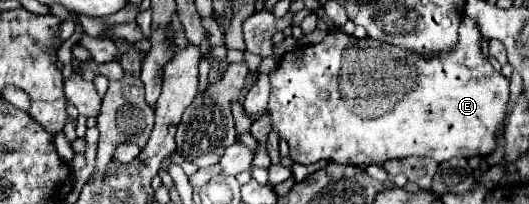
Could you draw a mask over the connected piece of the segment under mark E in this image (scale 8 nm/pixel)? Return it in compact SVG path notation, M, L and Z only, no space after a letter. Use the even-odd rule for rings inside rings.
M468 16L460 24L460 40L458 40L456 48L450 54L440 54L436 58L418 58L414 52L384 44L384 42L378 44L378 40L372 40L372 38L358 40L354 36L340 32L340 30L332 30L332 32L328 32L328 36L320 44L304 46L300 50L292 50L292 52L284 54L280 58L280 66L270 72L272 92L270 92L268 112L272 118L272 130L278 132L280 140L288 142L290 158L298 164L314 164L320 160L328 160L328 162L352 164L352 166L360 166L360 164L384 166L388 160L394 160L394 158L400 160L400 158L408 158L408 156L428 156L436 162L444 162L444 160L454 158L454 156L464 156L464 158L486 156L488 152L492 152L496 148L496 132L504 124L506 102L508 102L510 92L508 92L508 80L500 72L496 72L488 60L484 60L482 50L480 50L480 42L482 42L482 34L480 34L476 22Z

